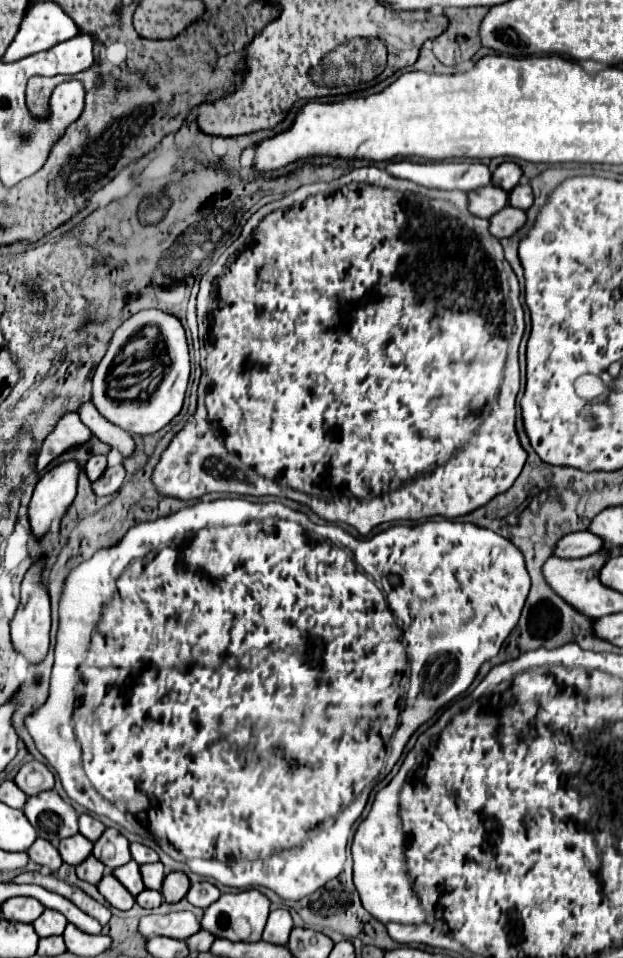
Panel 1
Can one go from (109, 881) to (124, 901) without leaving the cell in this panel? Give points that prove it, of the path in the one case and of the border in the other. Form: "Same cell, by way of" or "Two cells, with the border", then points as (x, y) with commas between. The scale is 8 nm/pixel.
Same cell, by way of (117, 892)

